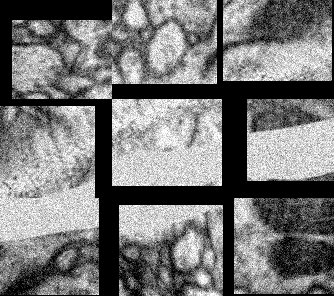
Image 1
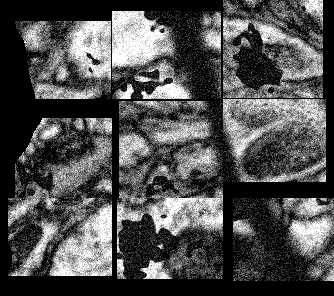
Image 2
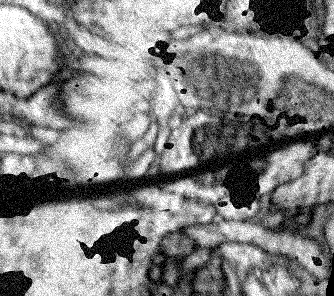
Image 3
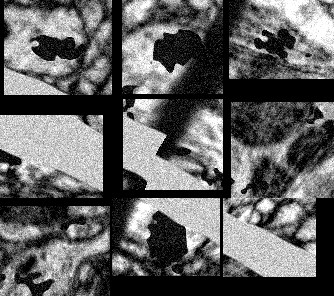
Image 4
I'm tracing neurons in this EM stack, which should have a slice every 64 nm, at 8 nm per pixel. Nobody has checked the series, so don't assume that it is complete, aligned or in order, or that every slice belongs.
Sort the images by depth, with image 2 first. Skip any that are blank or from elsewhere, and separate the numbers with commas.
2, 3, 1, 4

